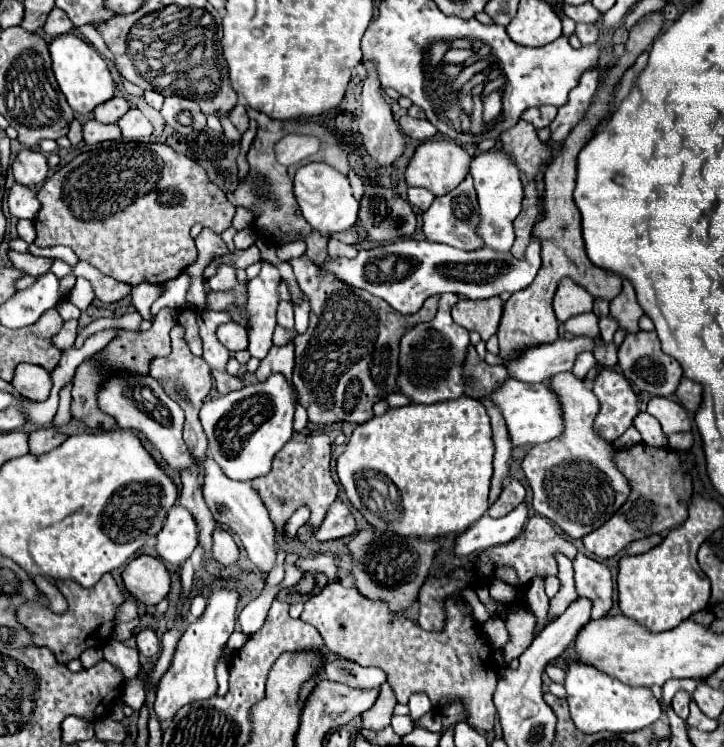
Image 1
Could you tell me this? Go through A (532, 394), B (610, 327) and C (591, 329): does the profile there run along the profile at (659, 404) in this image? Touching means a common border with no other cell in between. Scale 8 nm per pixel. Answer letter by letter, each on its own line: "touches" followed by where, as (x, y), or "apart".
A: apart
B: apart
C: apart

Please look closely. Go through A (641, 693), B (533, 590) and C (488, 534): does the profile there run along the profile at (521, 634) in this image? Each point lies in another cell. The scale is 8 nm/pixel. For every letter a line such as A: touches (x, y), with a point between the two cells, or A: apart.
A: apart
B: touches (534, 613)
C: apart

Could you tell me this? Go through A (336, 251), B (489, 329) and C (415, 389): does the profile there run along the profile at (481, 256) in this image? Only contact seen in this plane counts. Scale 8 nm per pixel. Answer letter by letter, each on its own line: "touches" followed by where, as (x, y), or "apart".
A: touches (344, 257)
B: touches (478, 299)
C: touches (451, 292)

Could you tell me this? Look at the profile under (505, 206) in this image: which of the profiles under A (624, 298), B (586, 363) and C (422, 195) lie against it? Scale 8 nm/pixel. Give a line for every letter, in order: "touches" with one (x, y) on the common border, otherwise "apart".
A: apart
B: apart
C: apart

